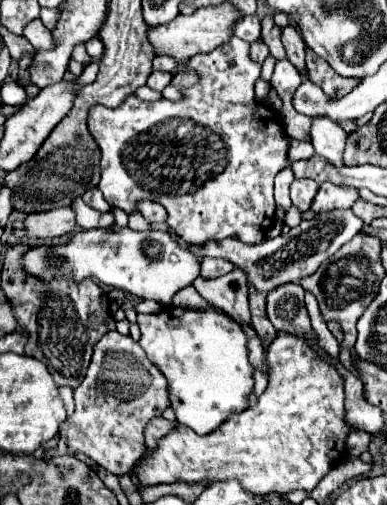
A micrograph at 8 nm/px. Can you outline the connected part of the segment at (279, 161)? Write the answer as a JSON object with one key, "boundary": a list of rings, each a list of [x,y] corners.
{"boundary":[[[232,36],[216,50],[192,56],[188,66],[200,72],[200,84],[188,88],[182,102],[170,102],[166,98],[146,102],[130,94],[116,108],[106,108],[102,104],[92,106],[88,114],[88,130],[102,152],[102,178],[98,188],[110,206],[132,214],[142,200],[160,202],[166,208],[168,224],[176,234],[194,244],[228,236],[238,236],[246,244],[258,244],[264,240],[266,230],[274,222],[276,210],[274,176],[288,164],[288,136],[284,134],[278,112],[254,100],[252,90],[260,78],[260,64],[248,54],[250,44]]]}

